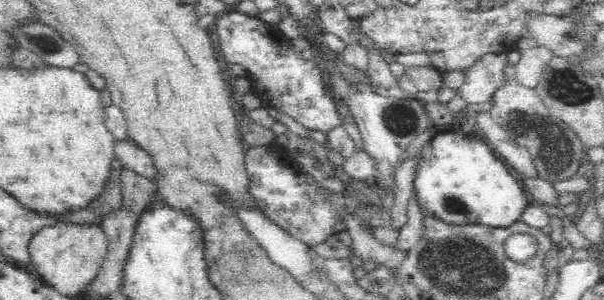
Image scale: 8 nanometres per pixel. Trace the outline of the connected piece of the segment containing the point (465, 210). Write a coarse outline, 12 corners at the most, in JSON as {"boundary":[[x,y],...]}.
{"boundary":[[436,134],[414,194],[446,222],[512,227],[528,199],[478,134]]}

